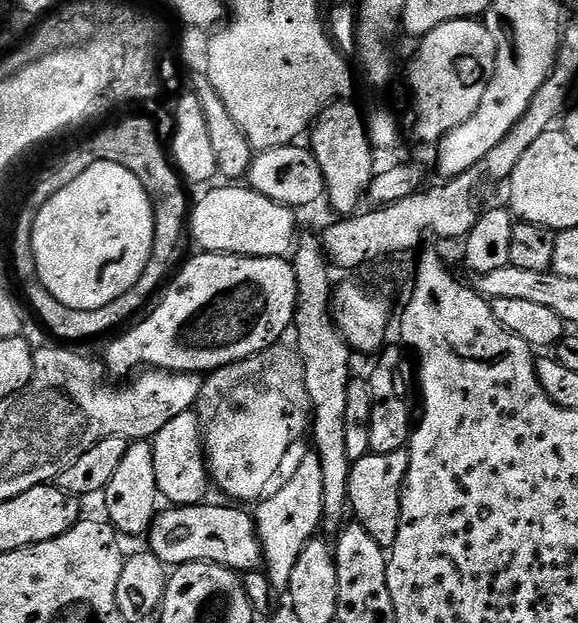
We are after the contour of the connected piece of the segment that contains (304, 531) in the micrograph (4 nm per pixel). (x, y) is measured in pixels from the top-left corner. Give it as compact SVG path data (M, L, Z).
M313 464L309 470L309 478L297 474L282 490L276 490L274 489L256 507L258 510L255 510L255 521L257 537L261 539L263 566L267 571L269 584L274 591L279 592L279 590L284 591L289 585L292 569L295 568L295 560L299 560L299 552L303 552L303 548L310 540L318 537L323 526L325 517L323 512L323 472L320 465Z

